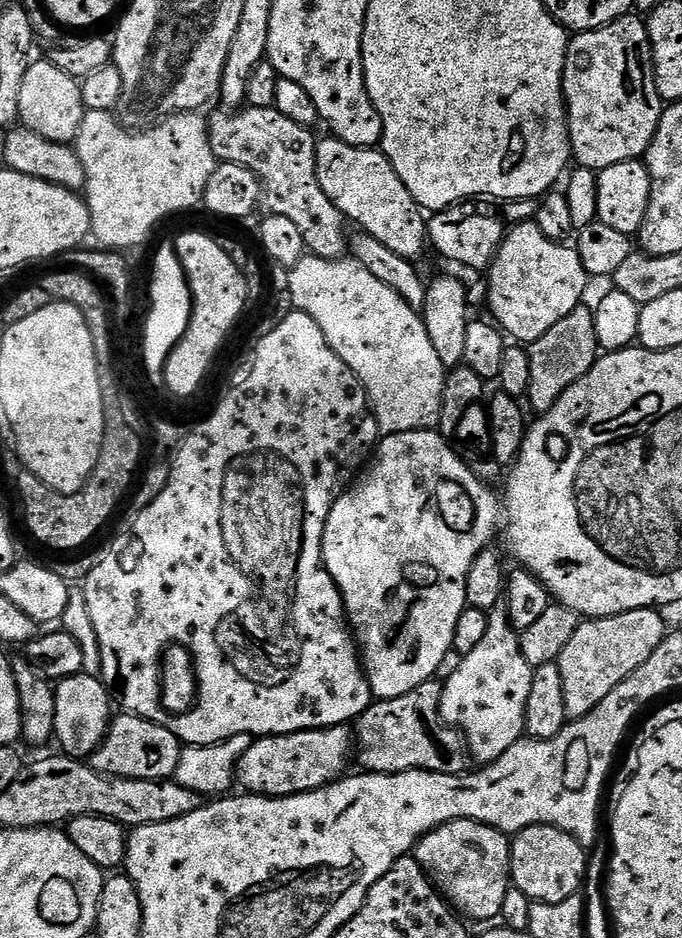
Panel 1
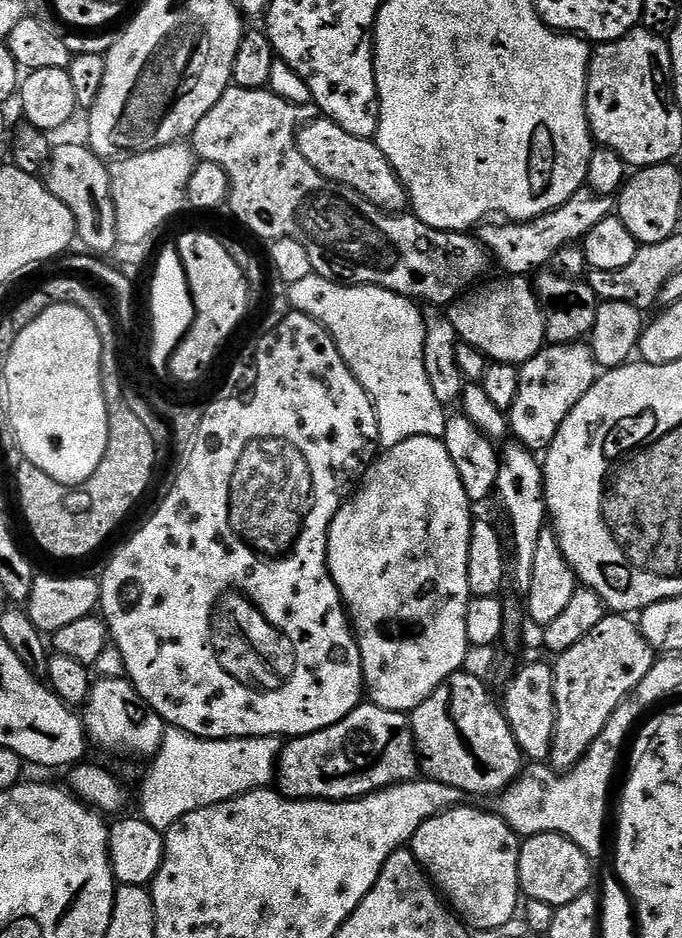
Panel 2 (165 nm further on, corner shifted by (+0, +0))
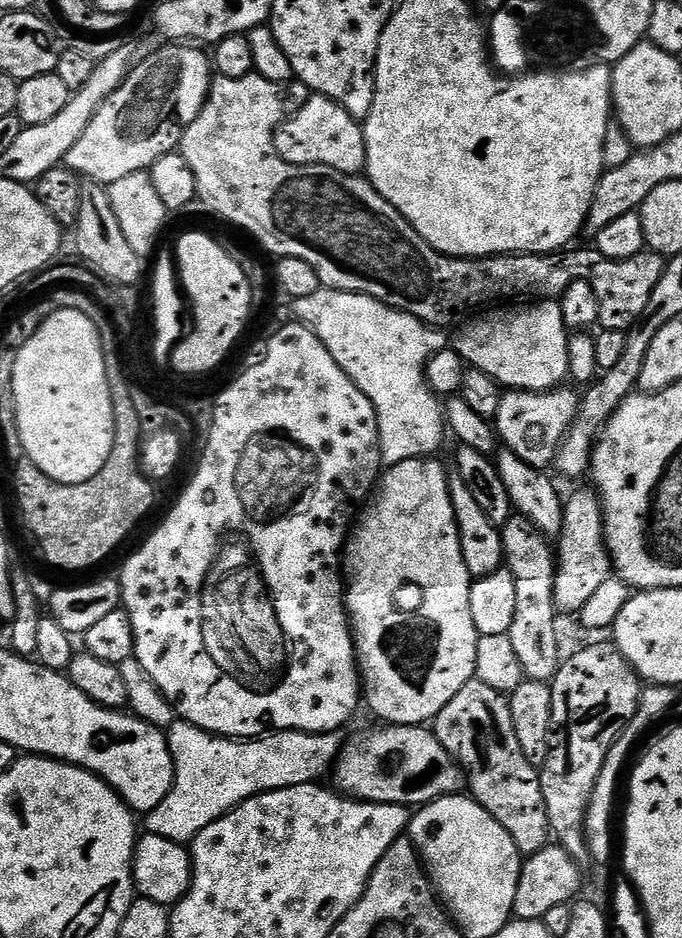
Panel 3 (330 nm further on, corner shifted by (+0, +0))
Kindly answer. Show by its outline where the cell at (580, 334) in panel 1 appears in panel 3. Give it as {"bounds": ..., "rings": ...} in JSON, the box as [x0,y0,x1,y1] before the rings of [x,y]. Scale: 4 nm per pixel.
{"bounds":[494,387,581,470],"rings":[[[575,387],[549,388],[546,392],[518,392],[508,390],[498,402],[498,414],[494,417],[494,431],[499,443],[507,451],[518,454],[522,462],[541,470],[553,467],[556,453],[565,436],[580,413],[581,397]]]}

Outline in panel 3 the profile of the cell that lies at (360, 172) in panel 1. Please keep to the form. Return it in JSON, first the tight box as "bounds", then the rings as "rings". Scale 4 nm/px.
{"bounds":[276,95,366,174],"rings":[[[313,95],[288,121],[281,123],[276,129],[276,152],[286,162],[294,166],[314,166],[331,170],[336,174],[360,174],[365,171],[366,146],[364,145],[364,130],[361,121],[353,116],[338,102],[325,96]]]}

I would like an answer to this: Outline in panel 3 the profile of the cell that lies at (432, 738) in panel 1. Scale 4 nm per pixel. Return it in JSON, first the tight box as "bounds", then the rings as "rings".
{"bounds":[434,678,550,857],"rings":[[[473,678],[466,682],[466,686],[462,686],[462,690],[458,690],[458,694],[454,694],[454,698],[450,698],[450,702],[446,702],[442,711],[437,713],[434,731],[442,746],[446,746],[448,753],[464,769],[472,799],[480,803],[506,829],[510,838],[514,838],[521,857],[530,857],[538,850],[549,847],[550,829],[546,802],[542,798],[540,772],[537,765],[526,762],[526,754],[522,754],[522,746],[518,746],[518,734],[514,734],[514,718],[510,718],[508,696],[494,690],[479,678]]]}

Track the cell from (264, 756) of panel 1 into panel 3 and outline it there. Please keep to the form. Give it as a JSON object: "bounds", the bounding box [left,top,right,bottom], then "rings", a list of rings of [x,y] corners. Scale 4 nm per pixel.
{"bounds":[334,724,466,806],"rings":[[[388,724],[368,728],[365,732],[356,732],[343,741],[340,755],[334,763],[336,772],[335,787],[345,797],[363,800],[365,804],[402,804],[405,806],[423,806],[437,800],[439,796],[454,796],[463,793],[466,788],[466,773],[450,753],[446,746],[436,737],[435,731],[428,726],[410,724]]]}

